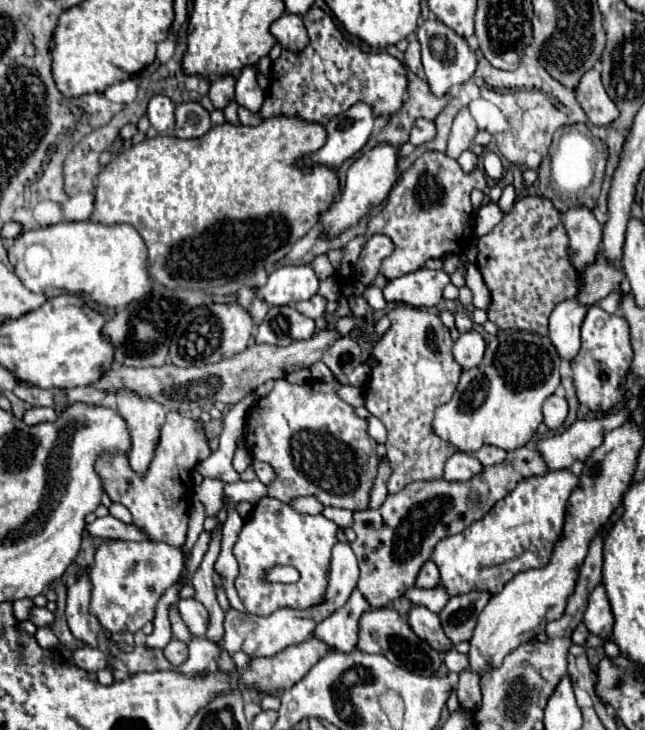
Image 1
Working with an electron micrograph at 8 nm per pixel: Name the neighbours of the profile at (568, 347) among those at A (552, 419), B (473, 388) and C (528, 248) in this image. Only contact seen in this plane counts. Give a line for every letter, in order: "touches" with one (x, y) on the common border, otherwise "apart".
A: apart
B: touches (554, 347)
C: touches (552, 311)

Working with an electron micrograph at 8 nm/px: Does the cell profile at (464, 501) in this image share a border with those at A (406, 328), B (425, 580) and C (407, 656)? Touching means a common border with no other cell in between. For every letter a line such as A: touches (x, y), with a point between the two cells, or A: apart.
A: touches (414, 480)
B: touches (418, 572)
C: touches (380, 607)

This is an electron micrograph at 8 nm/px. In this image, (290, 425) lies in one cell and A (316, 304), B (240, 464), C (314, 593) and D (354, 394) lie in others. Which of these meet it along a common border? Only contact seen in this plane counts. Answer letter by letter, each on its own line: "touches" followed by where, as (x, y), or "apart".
A: apart
B: touches (248, 451)
C: touches (277, 499)
D: touches (341, 398)

